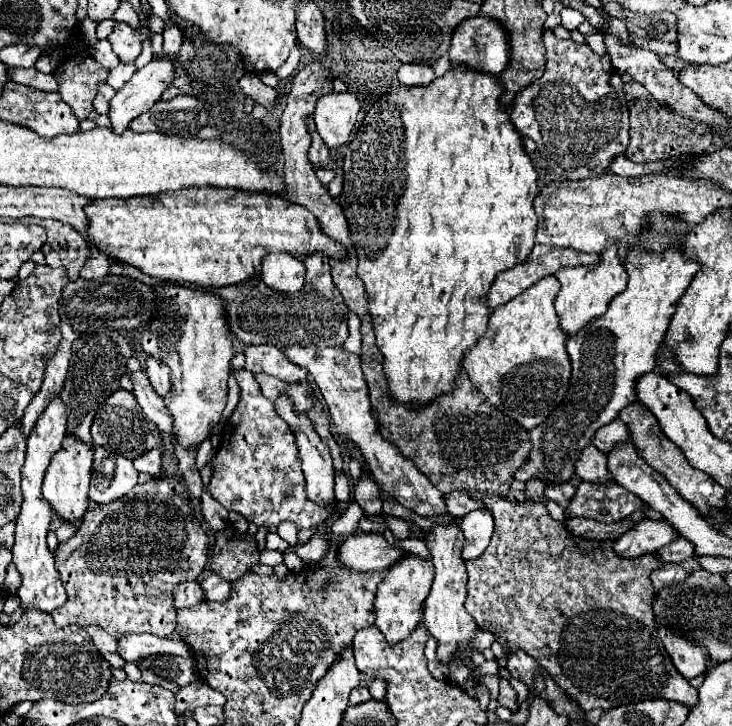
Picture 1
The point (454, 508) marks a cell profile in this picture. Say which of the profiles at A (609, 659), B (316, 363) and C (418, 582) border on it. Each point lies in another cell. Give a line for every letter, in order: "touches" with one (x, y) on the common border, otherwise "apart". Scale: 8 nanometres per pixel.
A: touches (477, 499)
B: touches (446, 504)
C: apart

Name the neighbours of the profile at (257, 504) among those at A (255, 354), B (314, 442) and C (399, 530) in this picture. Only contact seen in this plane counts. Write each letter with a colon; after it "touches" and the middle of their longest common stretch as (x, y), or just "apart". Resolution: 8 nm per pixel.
A: touches (248, 370)
B: touches (299, 458)
C: apart

